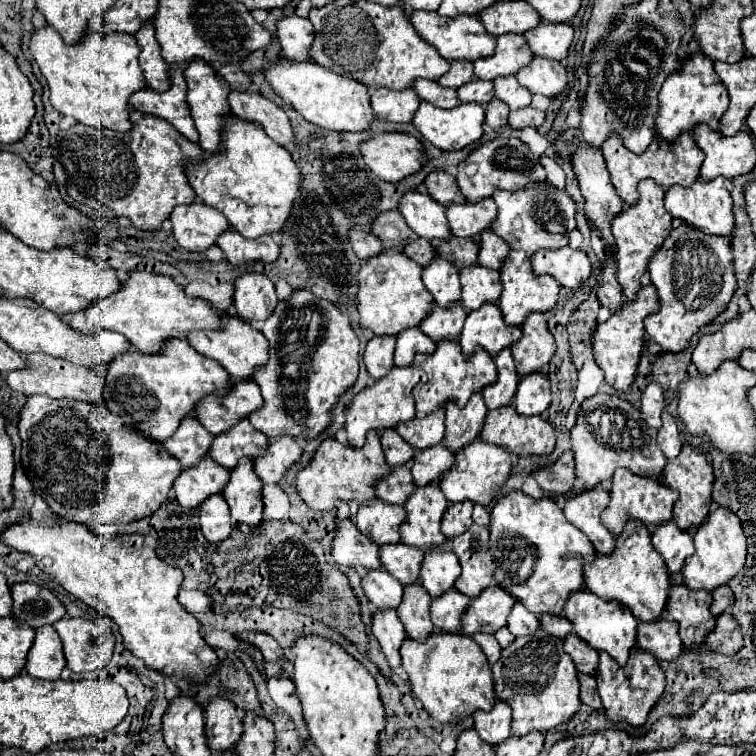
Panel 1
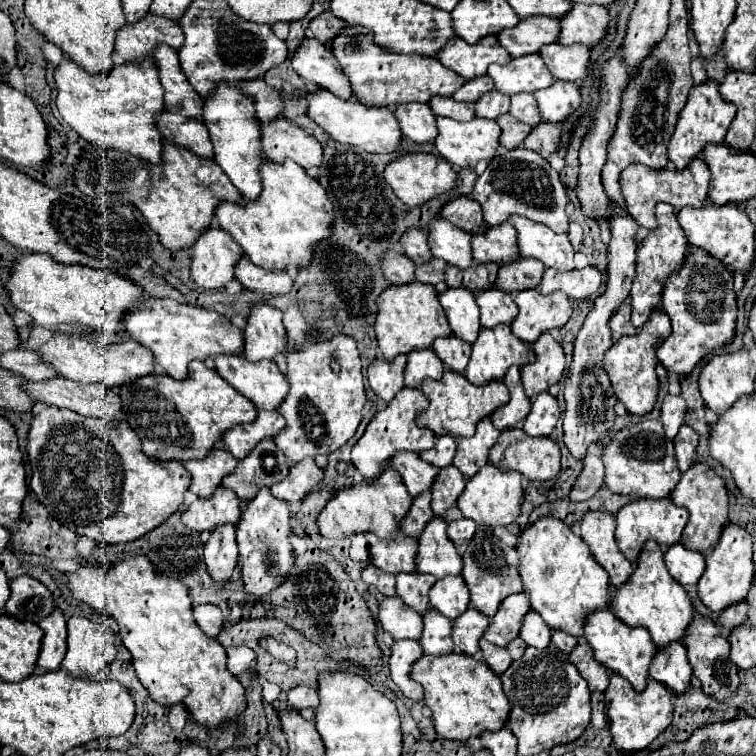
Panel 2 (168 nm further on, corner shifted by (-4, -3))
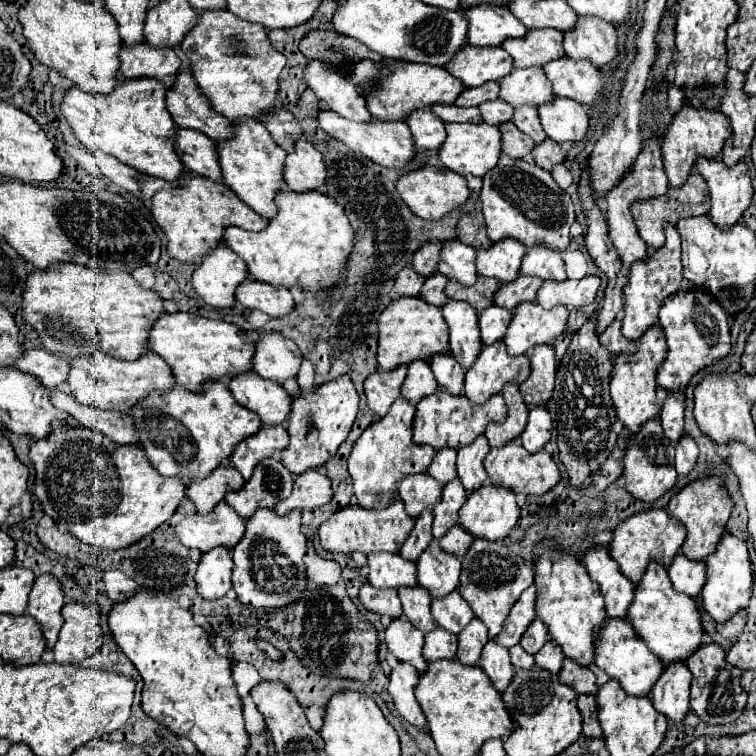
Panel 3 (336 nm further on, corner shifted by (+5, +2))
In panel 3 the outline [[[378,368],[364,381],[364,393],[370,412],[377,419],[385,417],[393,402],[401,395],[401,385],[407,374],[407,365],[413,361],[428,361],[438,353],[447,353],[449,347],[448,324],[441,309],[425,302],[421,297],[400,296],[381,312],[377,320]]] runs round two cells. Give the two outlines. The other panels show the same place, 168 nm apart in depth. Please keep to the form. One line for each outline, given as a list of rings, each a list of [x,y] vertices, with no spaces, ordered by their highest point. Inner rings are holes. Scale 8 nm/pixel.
[[[400,296],[381,312],[377,320],[378,367],[389,371],[396,366],[408,365],[413,361],[428,361],[438,353],[447,353],[449,347],[448,324],[443,319],[441,309],[425,302],[421,297]]]
[[[407,365],[396,366],[396,369],[385,371],[375,369],[364,381],[364,393],[370,412],[377,419],[385,417],[393,402],[401,395],[401,385],[407,374]]]

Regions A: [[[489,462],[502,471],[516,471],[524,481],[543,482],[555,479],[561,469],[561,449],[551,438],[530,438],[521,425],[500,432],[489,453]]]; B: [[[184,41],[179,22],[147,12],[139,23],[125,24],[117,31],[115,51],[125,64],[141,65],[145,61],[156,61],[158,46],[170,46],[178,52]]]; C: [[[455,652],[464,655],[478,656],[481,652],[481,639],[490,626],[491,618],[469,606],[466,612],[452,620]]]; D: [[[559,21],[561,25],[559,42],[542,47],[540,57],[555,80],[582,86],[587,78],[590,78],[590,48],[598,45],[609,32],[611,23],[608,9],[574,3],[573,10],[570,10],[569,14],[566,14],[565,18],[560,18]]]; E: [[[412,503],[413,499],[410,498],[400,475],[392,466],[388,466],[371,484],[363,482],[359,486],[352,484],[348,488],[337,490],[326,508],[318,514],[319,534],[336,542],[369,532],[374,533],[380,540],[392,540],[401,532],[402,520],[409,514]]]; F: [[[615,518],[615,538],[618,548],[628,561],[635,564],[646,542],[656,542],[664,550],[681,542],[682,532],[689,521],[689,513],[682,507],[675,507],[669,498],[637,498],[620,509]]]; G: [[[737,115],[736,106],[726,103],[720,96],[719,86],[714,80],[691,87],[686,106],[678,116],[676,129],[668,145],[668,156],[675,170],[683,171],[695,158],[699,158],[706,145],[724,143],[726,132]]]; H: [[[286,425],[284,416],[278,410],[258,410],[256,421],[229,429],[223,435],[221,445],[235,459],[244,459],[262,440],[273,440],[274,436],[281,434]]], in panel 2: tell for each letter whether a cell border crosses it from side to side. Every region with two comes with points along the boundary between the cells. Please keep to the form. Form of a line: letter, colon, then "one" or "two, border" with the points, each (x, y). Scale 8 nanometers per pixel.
A: one
B: one
C: one
D: two, border (558, 42), (566, 45), (581, 44), (589, 48)
E: one
F: one
G: one
H: one

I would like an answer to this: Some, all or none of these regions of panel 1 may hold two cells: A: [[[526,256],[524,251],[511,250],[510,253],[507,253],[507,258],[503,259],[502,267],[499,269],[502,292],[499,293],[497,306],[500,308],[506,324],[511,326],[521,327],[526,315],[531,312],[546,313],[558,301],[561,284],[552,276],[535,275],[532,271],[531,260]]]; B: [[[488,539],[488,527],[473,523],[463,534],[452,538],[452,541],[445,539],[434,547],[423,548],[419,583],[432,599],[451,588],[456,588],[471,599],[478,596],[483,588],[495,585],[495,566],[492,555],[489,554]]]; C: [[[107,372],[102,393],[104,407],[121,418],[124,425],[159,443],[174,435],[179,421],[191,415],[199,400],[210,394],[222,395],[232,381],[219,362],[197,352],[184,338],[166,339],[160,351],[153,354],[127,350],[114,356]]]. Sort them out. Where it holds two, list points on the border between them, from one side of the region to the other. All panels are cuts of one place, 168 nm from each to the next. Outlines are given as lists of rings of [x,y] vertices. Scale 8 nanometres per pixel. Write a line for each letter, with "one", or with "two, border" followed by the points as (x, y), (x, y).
A: one
B: two, border (451, 541), (450, 545), (460, 567), (459, 573), (453, 582), (453, 587)
C: one

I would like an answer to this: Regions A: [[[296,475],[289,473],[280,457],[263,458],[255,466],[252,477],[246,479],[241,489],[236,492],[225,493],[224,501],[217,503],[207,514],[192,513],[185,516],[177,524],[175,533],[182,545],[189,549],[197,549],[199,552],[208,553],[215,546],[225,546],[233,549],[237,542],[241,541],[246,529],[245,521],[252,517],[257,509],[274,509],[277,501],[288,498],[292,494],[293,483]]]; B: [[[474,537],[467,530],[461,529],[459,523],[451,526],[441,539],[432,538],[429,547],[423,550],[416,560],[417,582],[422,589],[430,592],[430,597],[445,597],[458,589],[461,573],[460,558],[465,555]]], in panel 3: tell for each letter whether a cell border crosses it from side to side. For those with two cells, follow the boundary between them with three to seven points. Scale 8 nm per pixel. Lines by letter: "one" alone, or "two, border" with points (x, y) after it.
A: two, border (224, 501), (235, 510), (245, 519)
B: two, border (440, 539), (438, 545), (445, 552), (450, 552), (459, 558)

